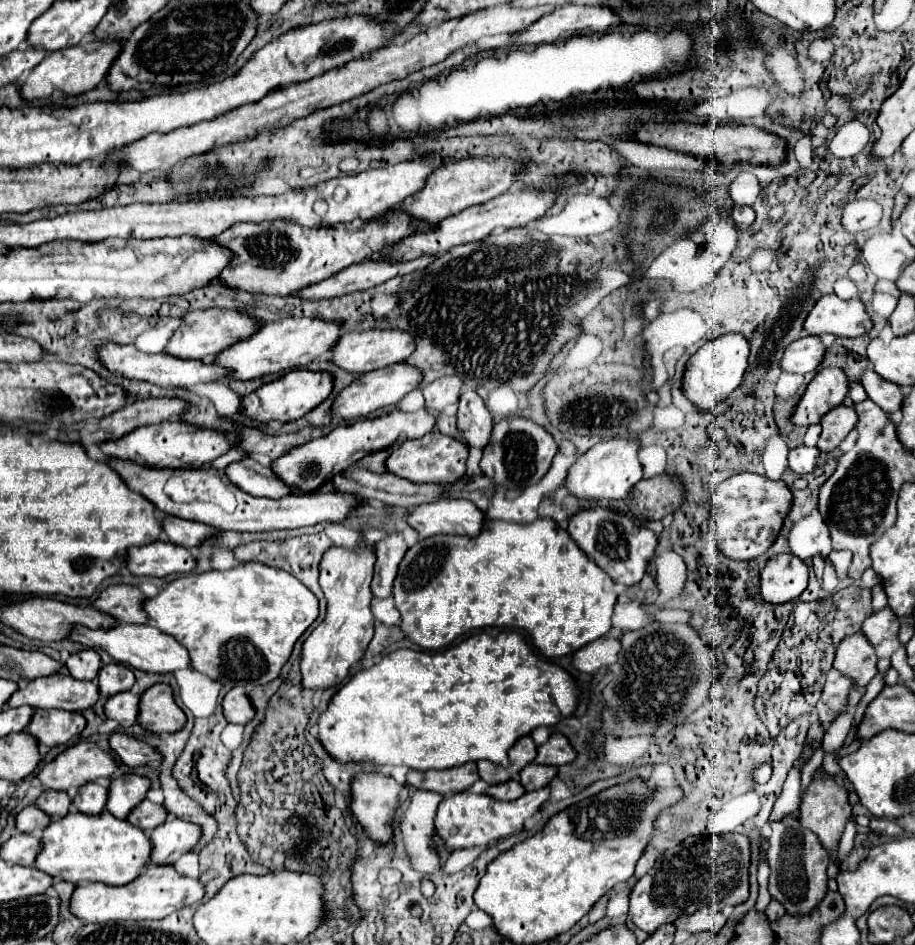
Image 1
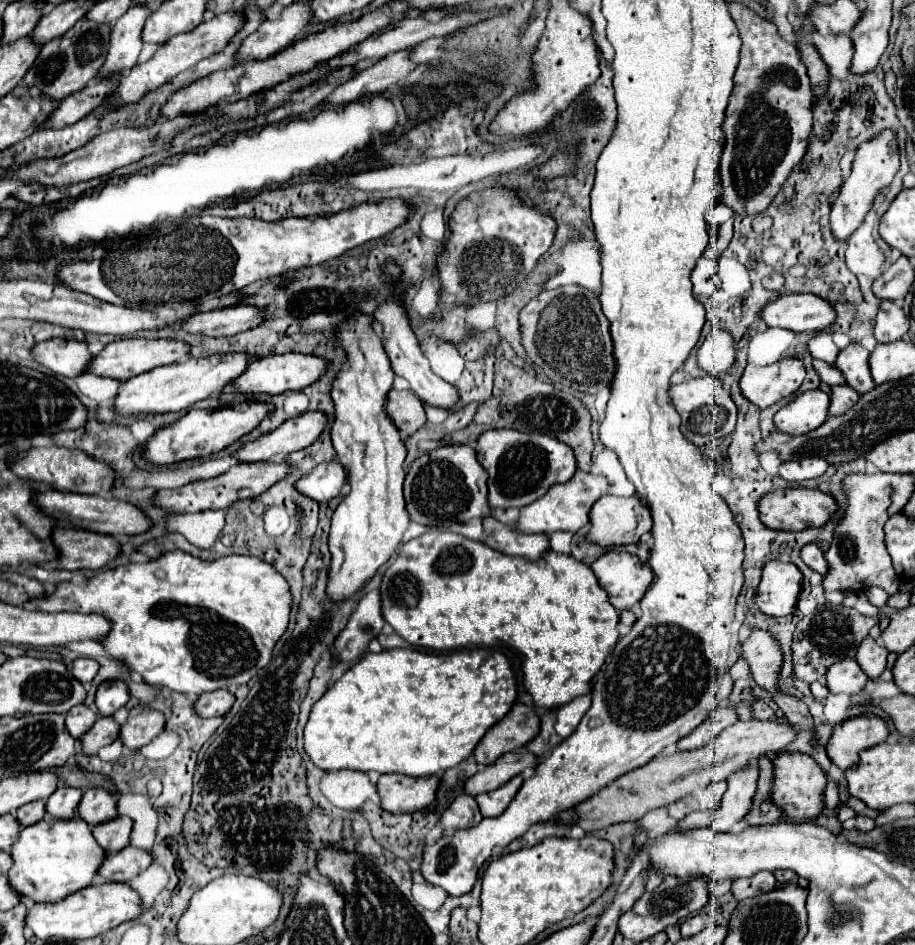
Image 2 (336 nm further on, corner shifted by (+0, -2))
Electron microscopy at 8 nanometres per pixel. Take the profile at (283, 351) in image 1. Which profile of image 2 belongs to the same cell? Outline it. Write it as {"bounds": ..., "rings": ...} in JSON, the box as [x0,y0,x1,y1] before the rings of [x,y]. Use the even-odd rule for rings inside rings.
{"bounds":[116,353,254,415],"rings":[[[216,353],[204,359],[190,357],[182,363],[172,363],[164,367],[156,367],[154,371],[136,375],[128,379],[118,397],[116,397],[116,409],[122,415],[146,415],[146,413],[168,413],[168,411],[182,411],[186,407],[192,407],[194,403],[208,399],[214,393],[222,393],[226,385],[230,385],[236,377],[240,377],[250,361],[254,361],[254,355],[246,353]]]}

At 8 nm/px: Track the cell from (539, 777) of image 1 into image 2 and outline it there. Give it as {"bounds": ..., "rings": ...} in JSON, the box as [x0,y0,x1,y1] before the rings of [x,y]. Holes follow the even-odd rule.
{"bounds":[476,775,524,817],"rings":[[[516,775],[514,779],[510,779],[508,783],[504,783],[504,787],[496,789],[496,791],[490,791],[490,793],[484,793],[484,795],[478,795],[476,799],[480,799],[480,809],[482,809],[482,815],[484,817],[496,817],[500,815],[508,803],[512,801],[512,797],[518,793],[518,789],[522,787],[524,779],[520,775]]]}

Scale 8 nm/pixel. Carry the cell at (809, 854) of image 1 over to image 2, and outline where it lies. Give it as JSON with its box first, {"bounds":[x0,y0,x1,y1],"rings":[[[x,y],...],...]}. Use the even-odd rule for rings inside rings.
{"bounds":[770,753,826,821],"rings":[[[782,753],[774,759],[774,779],[770,799],[774,805],[782,809],[784,817],[792,821],[814,821],[820,813],[824,813],[824,789],[826,789],[826,775],[816,765],[814,759],[800,755],[800,753]]]}

